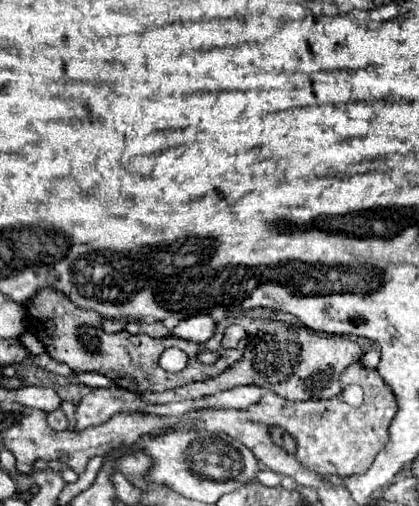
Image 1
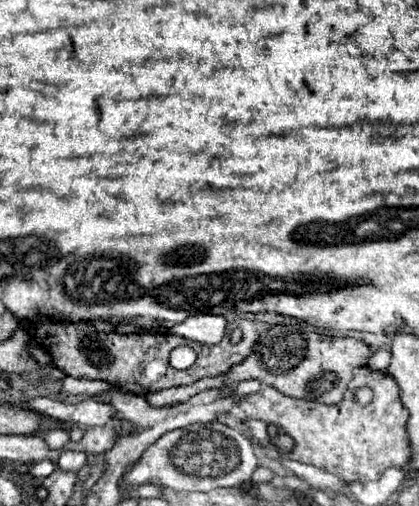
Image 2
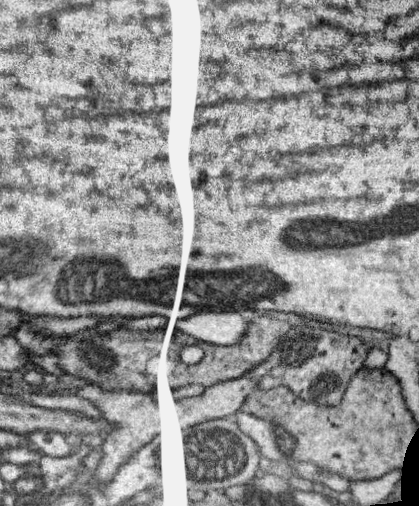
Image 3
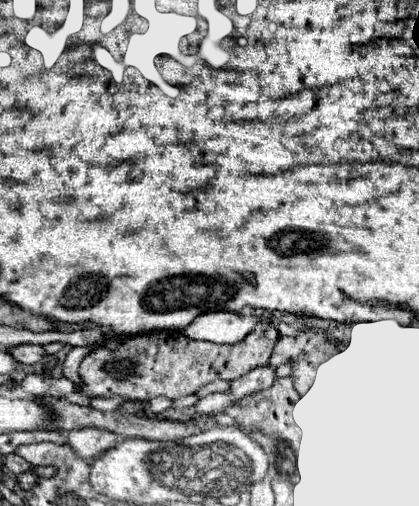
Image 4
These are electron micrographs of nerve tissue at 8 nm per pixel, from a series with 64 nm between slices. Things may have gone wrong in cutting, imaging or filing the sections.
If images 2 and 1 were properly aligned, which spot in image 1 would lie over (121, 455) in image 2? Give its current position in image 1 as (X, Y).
(120, 455)

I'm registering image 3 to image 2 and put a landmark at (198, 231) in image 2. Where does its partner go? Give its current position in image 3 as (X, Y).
(200, 228)

